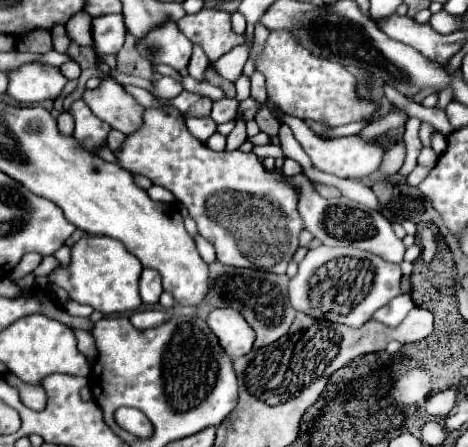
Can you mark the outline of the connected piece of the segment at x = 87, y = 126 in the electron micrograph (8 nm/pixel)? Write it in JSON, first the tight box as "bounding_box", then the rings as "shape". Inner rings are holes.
{"bounding_box":[72,100,110,152],"shape":[[[78,100],[72,104],[72,114],[76,118],[76,128],[74,128],[74,138],[84,146],[88,148],[90,152],[96,152],[96,148],[106,142],[106,136],[110,132],[110,124],[102,122],[100,118],[96,118],[90,108]]]}

